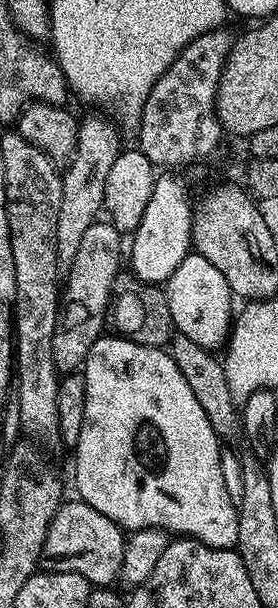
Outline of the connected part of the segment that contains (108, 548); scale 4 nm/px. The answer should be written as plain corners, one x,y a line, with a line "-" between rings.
80,498
66,499
61,509
55,514
51,526
47,530
45,545
41,551
44,567
50,572
74,572
83,574
91,586
109,586
113,579
121,576
123,566
123,550
125,549
126,533
111,518
99,514
90,504

